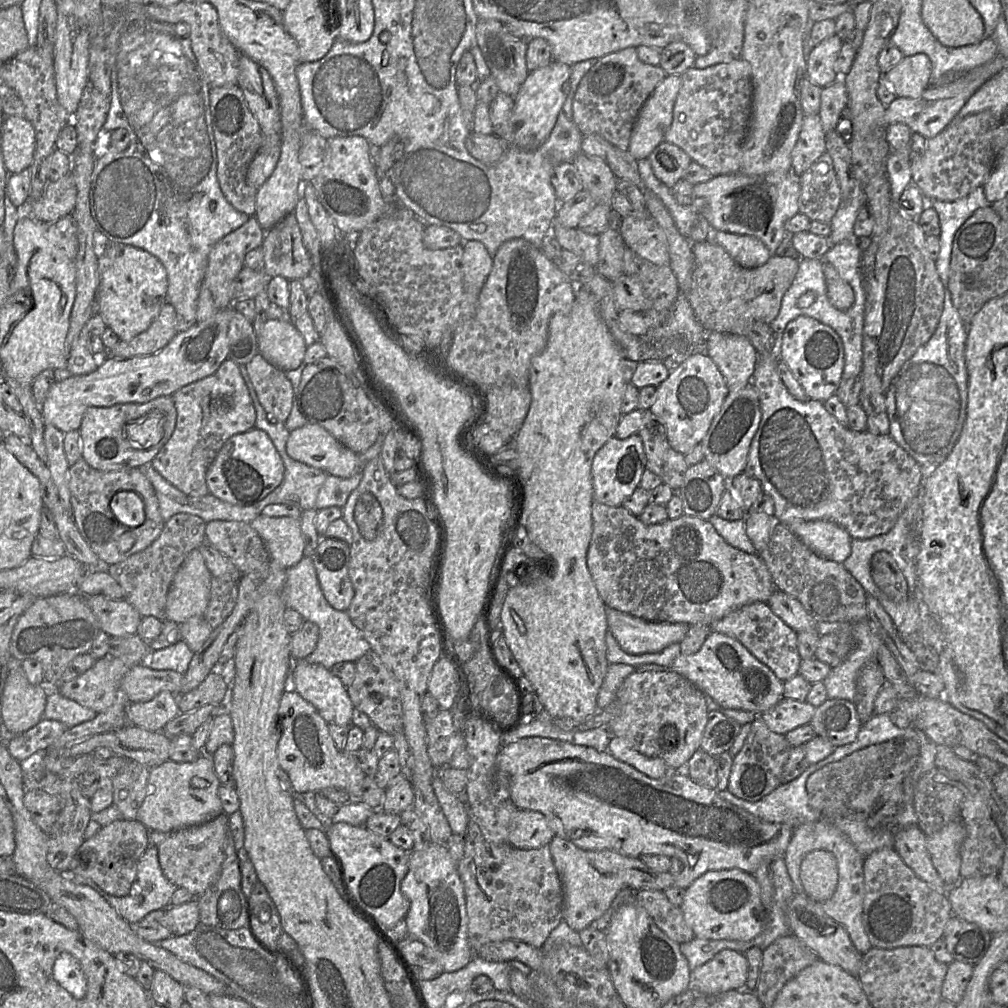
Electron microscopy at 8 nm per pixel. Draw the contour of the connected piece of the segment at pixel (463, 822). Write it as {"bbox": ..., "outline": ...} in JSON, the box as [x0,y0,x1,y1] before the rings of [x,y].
{"bbox":[432,776,468,836],"outline":[[[435,776],[432,781],[432,787],[452,833],[464,836],[468,825],[465,804],[444,786],[439,777]]]}

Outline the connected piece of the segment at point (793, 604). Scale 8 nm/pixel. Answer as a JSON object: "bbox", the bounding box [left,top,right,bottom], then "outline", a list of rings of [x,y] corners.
{"bbox":[767,589,817,632],"outline":[[[776,589],[767,601],[771,611],[795,632],[816,629],[817,621],[791,595]]]}

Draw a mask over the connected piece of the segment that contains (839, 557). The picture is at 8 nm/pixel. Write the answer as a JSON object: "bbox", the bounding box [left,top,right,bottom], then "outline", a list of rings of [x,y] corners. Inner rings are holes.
{"bbox":[786,521,851,563],"outline":[[[793,521],[786,526],[820,557],[842,563],[851,552],[850,535],[834,522]]]}

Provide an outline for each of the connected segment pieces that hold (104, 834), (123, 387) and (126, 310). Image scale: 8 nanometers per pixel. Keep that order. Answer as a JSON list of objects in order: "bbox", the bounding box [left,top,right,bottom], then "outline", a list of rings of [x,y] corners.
[{"bbox":[69,820,149,896],"outline":[[[115,820],[102,826],[78,848],[69,867],[71,876],[93,880],[103,891],[114,896],[126,896],[136,879],[138,862],[149,846],[149,830],[137,820]]]},{"bbox":[40,305,235,433],"outline":[[[233,305],[222,309],[202,322],[197,322],[186,331],[178,332],[159,352],[129,359],[106,357],[92,373],[72,376],[62,382],[55,382],[45,401],[40,406],[44,425],[53,425],[63,433],[79,430],[89,407],[111,407],[122,403],[147,403],[161,396],[172,396],[180,388],[214,374],[229,357],[228,327],[235,312]]]},{"bbox":[94,231,168,341],"outline":[[[97,231],[94,240],[100,272],[95,313],[101,315],[120,340],[130,341],[147,330],[168,303],[167,271],[161,261],[146,250],[111,242]]]}]

